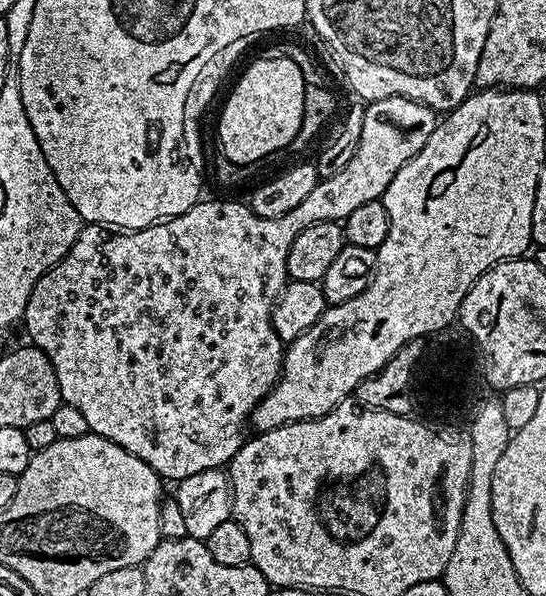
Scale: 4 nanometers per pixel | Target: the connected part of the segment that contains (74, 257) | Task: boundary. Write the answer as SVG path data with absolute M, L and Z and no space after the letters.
M390 97L389 99L377 99L370 102L363 109L363 122L361 123L361 139L357 143L357 151L353 155L353 159L349 163L345 163L345 167L341 171L337 171L337 175L325 177L320 180L318 185L313 187L313 191L309 191L309 196L301 203L297 203L297 207L293 207L293 211L289 211L285 215L281 215L277 219L265 219L261 215L257 215L252 211L250 204L239 201L206 201L200 199L196 201L193 207L189 207L189 211L185 211L176 217L168 217L165 221L160 221L158 225L150 225L144 229L132 229L130 231L112 231L110 228L101 225L84 224L83 230L77 235L77 239L73 243L73 247L69 247L69 251L62 257L53 269L45 271L45 275L41 275L41 279L37 279L37 283L33 287L33 295L29 295L29 303L25 307L21 318L21 325L27 328L30 344L42 351L49 359L49 363L53 363L53 371L57 375L57 383L59 384L59 396L62 404L77 407L77 411L81 411L81 415L85 415L85 423L89 423L92 433L96 433L99 437L109 439L113 443L117 443L117 447L121 447L125 451L129 451L133 455L137 455L137 459L141 459L141 463L149 463L149 467L153 467L153 471L157 471L157 475L162 477L164 482L178 483L189 479L189 475L197 475L197 471L209 471L210 469L223 469L230 466L233 455L237 455L237 451L243 445L245 440L245 432L243 428L248 428L249 418L255 409L262 403L267 395L279 382L279 373L283 370L283 355L285 352L285 343L277 335L277 331L271 322L271 312L275 306L276 299L283 293L283 288L288 283L287 276L287 260L289 259L289 249L293 247L293 239L297 239L297 235L301 235L301 231L305 231L305 227L309 227L313 223L321 223L322 221L342 221L364 203L377 201L382 198L383 193L389 187L389 183L393 179L395 172L401 167L405 167L405 163L409 163L409 159L413 159L413 155L417 155L417 151L421 151L421 147L425 147L425 143L429 143L429 135L433 135L437 124L436 110L430 109L427 105L422 105L419 101L413 99L405 99L404 97Z

